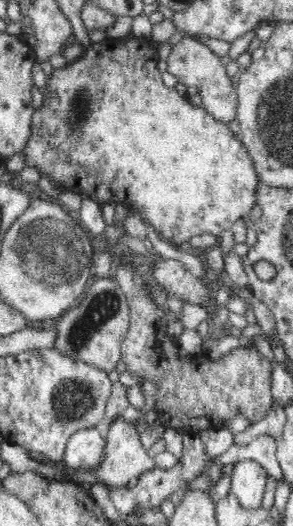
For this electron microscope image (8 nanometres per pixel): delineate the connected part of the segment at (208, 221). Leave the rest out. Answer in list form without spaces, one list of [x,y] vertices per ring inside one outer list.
[[[128,35],[122,39],[108,38],[99,43],[90,43],[88,49],[78,59],[68,61],[66,65],[58,69],[52,69],[50,77],[46,77],[48,97],[44,97],[40,109],[34,109],[32,115],[31,139],[23,148],[22,154],[26,158],[26,166],[34,167],[42,172],[42,176],[48,177],[60,185],[62,191],[74,191],[83,198],[92,198],[98,205],[104,205],[112,201],[128,205],[132,211],[137,211],[140,219],[146,218],[162,240],[171,243],[188,243],[190,237],[204,233],[210,233],[220,237],[222,232],[230,230],[232,225],[243,219],[254,207],[256,201],[256,189],[259,189],[259,176],[256,175],[254,163],[247,148],[244,147],[241,137],[236,136],[227,123],[220,122],[215,116],[210,115],[202,105],[194,105],[188,96],[178,94],[174,87],[165,86],[162,82],[161,72],[158,69],[158,48],[152,39],[137,38],[135,35]]]

